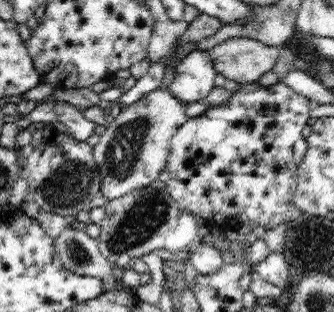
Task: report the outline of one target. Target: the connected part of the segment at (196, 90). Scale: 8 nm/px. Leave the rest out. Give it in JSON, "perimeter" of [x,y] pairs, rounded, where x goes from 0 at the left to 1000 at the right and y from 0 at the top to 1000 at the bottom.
{"perimeter":[[[584,154],[527,205],[521,250],[500,288],[554,330],[614,324],[620,301],[644,279],[638,266],[650,247],[653,234],[644,228],[644,205],[638,205],[632,173],[605,154]]]}

